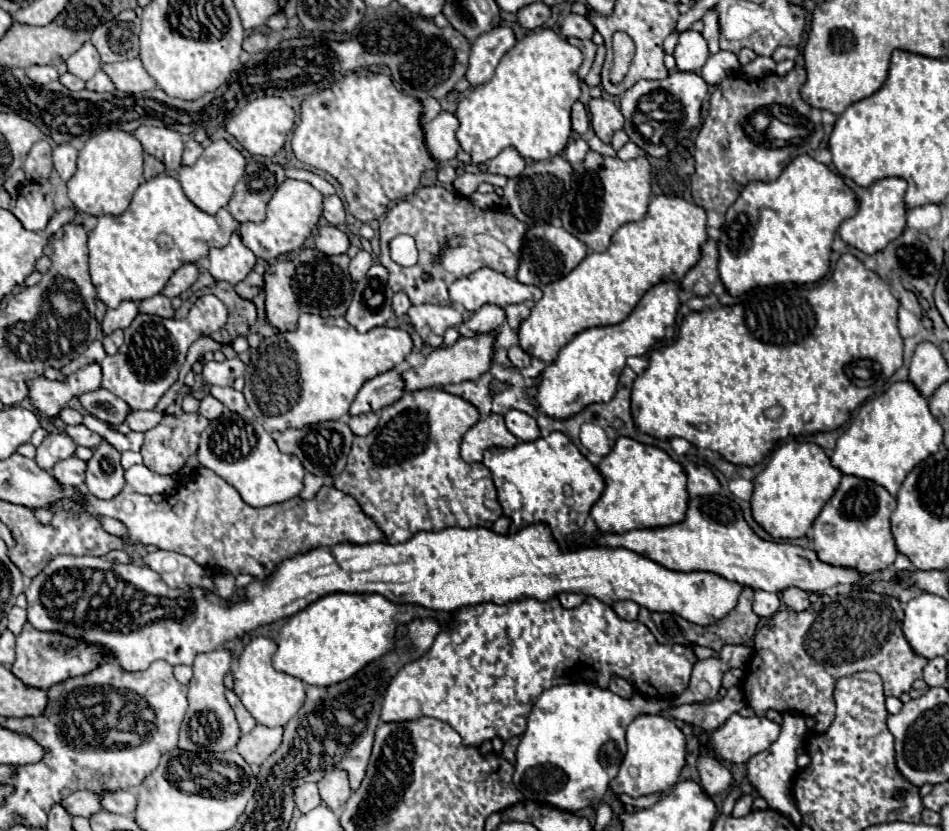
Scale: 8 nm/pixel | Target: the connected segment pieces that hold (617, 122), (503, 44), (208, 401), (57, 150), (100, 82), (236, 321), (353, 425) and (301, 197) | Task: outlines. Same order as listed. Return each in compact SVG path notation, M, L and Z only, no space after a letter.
M590 99L588 109L590 109L590 123L594 133L604 143L610 143L612 135L624 125L624 117L620 109L608 99Z
M500 25L496 29L492 29L490 33L484 33L484 37L478 37L472 43L472 53L470 53L470 65L468 65L468 81L470 85L482 85L484 81L488 81L494 71L498 61L502 59L502 55L516 45L516 35L512 27Z
M206 395L202 401L200 401L200 407L198 407L198 413L206 419L216 419L220 417L220 413L224 413L224 405L220 405L220 401L216 401L212 395Z
M62 143L62 145L54 147L52 163L54 163L54 169L58 171L58 175L64 181L68 181L76 171L76 157L78 157L78 151L68 143Z
M98 71L98 73L86 83L86 89L90 89L90 91L98 91L98 93L106 93L106 91L112 91L114 85L112 85L110 77L108 77L104 71Z
M216 281L208 289L208 293L216 295L228 307L228 313L230 313L228 315L228 323L212 335L214 341L226 345L226 343L232 343L238 335L248 335L250 327L256 321L256 307L254 307L254 303L248 301L248 299L242 299L234 291L234 287L230 283L224 283L224 281Z
M378 413L348 417L348 427L354 431L354 435L368 435L376 425L378 425Z
M286 179L278 191L272 195L266 211L266 221L262 223L242 223L240 225L240 237L244 245L260 259L272 261L280 255L288 255L292 251L302 249L304 241L312 235L312 231L318 225L318 219L322 215L322 193L316 191L306 181Z

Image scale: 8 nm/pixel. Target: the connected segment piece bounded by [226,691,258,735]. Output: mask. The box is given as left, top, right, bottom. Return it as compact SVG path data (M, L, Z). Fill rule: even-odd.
M226 691L226 697L228 697L230 705L234 707L234 713L236 713L236 719L238 719L238 723L240 723L242 733L244 733L244 735L246 735L246 733L250 733L250 731L258 725L258 721L248 713L248 709L242 705L242 701L238 699L238 695L236 695L236 693Z

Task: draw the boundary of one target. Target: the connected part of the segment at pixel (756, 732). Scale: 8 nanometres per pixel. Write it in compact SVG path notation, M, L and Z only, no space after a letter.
M730 715L724 727L710 735L710 747L720 759L742 765L756 753L766 751L780 735L780 725L766 717Z

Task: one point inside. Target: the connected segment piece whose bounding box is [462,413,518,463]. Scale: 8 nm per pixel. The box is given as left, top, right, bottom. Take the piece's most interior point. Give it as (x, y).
(489, 432)

